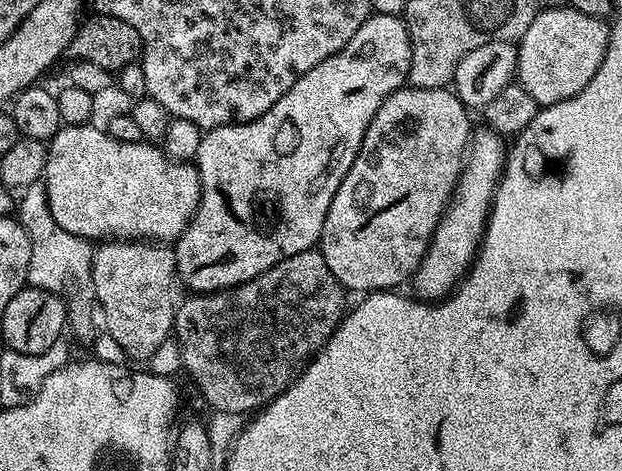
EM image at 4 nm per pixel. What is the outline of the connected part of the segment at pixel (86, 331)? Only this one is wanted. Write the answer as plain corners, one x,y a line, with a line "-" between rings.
46,184
31,185
22,190
20,197
23,198
17,201
17,220
25,235
29,235
27,285
60,295
66,294
66,289
76,289
75,302
72,300
69,305
73,329
75,325
75,333
81,344
94,346
97,336
97,302
95,291
91,288
92,242
86,237
73,235
73,231
65,231
65,227
60,227
57,219
53,219
53,211
49,211

